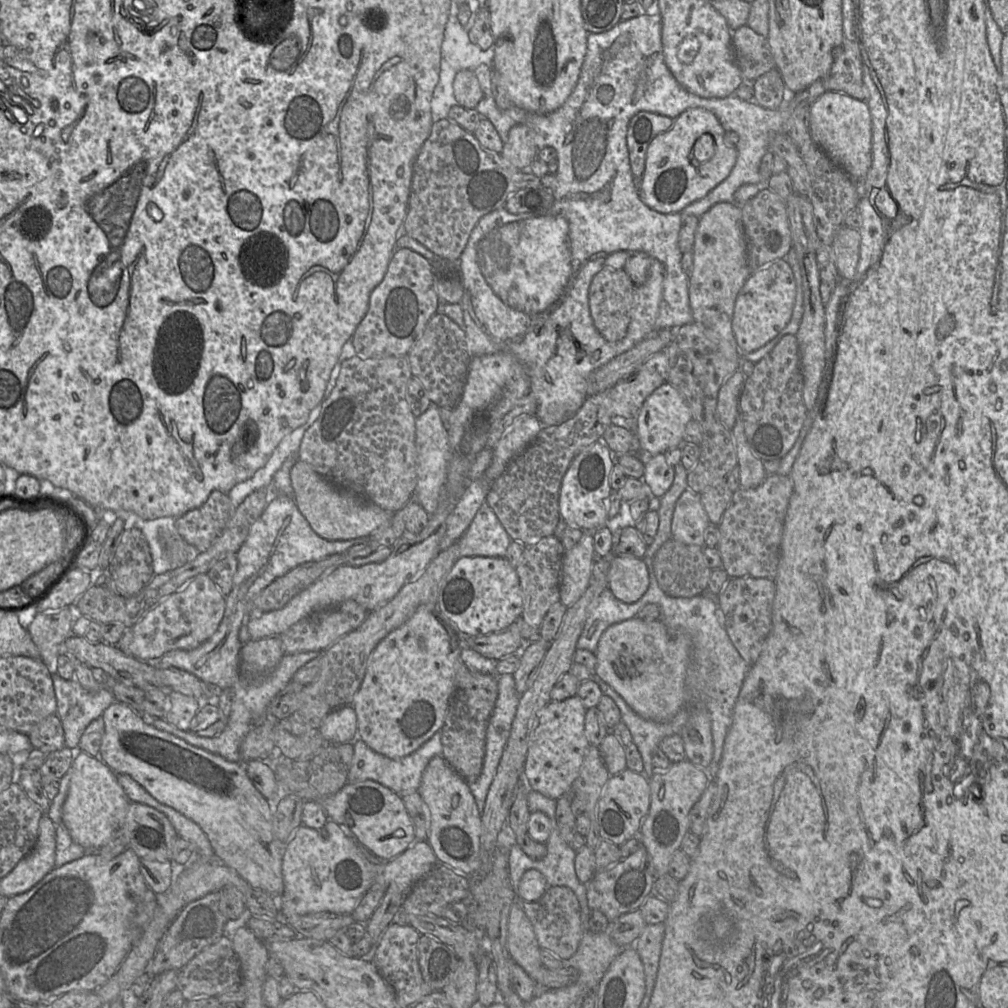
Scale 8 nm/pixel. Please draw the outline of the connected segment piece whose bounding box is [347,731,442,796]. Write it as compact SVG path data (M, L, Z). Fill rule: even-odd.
M441 731L436 732L413 753L399 759L391 759L376 753L361 739L356 739L351 743L353 743L354 755L347 777L348 783L372 780L382 784L400 796L418 791L422 775L429 761L435 756L442 755Z

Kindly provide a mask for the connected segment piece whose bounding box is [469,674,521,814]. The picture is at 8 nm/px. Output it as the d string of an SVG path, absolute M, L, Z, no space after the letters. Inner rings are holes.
M512 674L498 675L497 678L498 697L487 726L482 771L475 781L469 783L480 814L509 738L521 697L516 690Z

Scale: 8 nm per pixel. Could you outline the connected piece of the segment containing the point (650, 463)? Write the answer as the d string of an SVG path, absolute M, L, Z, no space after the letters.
M664 453L646 456L643 481L652 495L661 498L670 489L675 475L675 468L670 466Z

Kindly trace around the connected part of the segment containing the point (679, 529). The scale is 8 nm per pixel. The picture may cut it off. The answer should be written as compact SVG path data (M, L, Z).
M686 489L676 502L671 533L676 541L705 546L705 532L710 526L708 515L701 503L700 494Z

